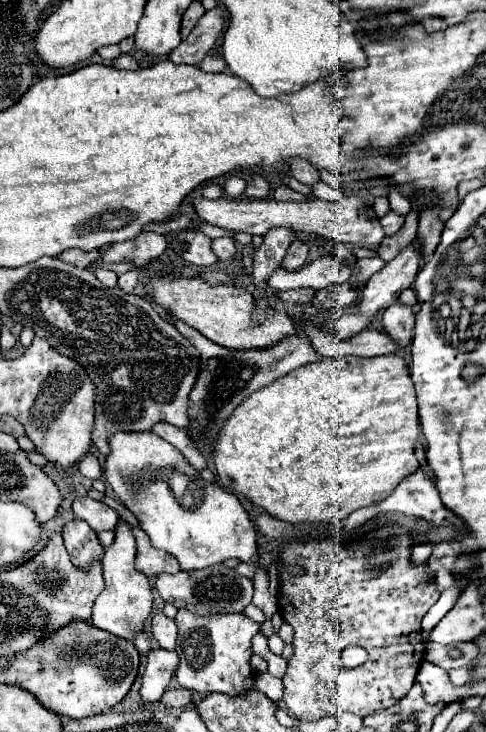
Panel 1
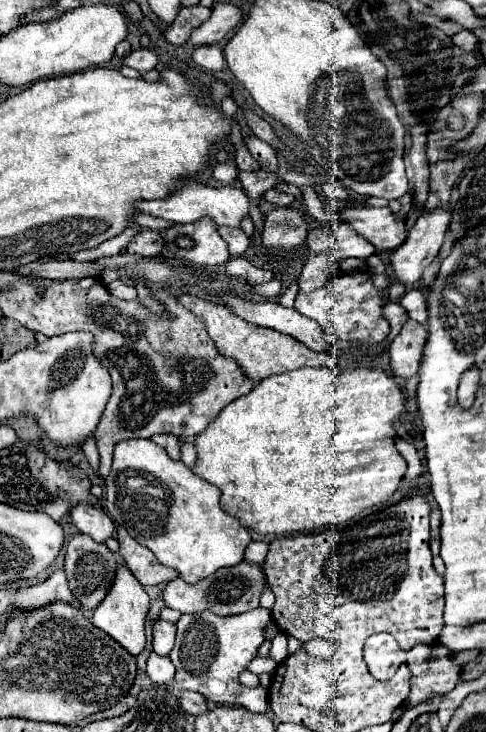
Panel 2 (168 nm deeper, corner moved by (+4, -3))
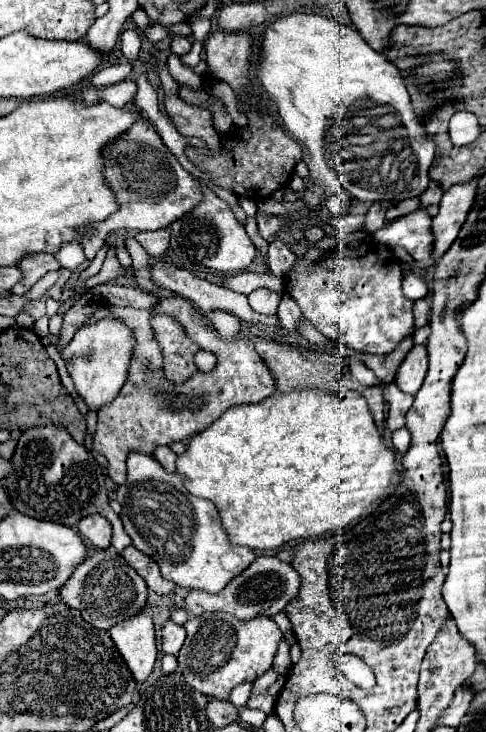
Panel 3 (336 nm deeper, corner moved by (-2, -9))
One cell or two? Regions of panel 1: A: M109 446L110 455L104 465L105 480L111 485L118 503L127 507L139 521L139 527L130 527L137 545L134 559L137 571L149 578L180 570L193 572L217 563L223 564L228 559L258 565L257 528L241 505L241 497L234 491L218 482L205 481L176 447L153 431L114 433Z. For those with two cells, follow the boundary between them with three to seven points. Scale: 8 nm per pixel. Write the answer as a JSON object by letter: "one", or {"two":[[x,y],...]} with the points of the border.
{"A":{"two":[[139,526],[153,546],[166,550],[176,559],[180,569]]}}

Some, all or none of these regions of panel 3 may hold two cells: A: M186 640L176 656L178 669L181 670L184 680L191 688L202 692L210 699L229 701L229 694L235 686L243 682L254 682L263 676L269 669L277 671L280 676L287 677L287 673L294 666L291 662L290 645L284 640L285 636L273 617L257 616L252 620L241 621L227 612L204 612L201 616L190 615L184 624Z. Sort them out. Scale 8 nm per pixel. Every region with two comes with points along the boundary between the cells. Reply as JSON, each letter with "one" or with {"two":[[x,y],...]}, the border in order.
{"A":{"two":[[284,641],[277,647],[274,653],[271,662],[272,668]]}}

